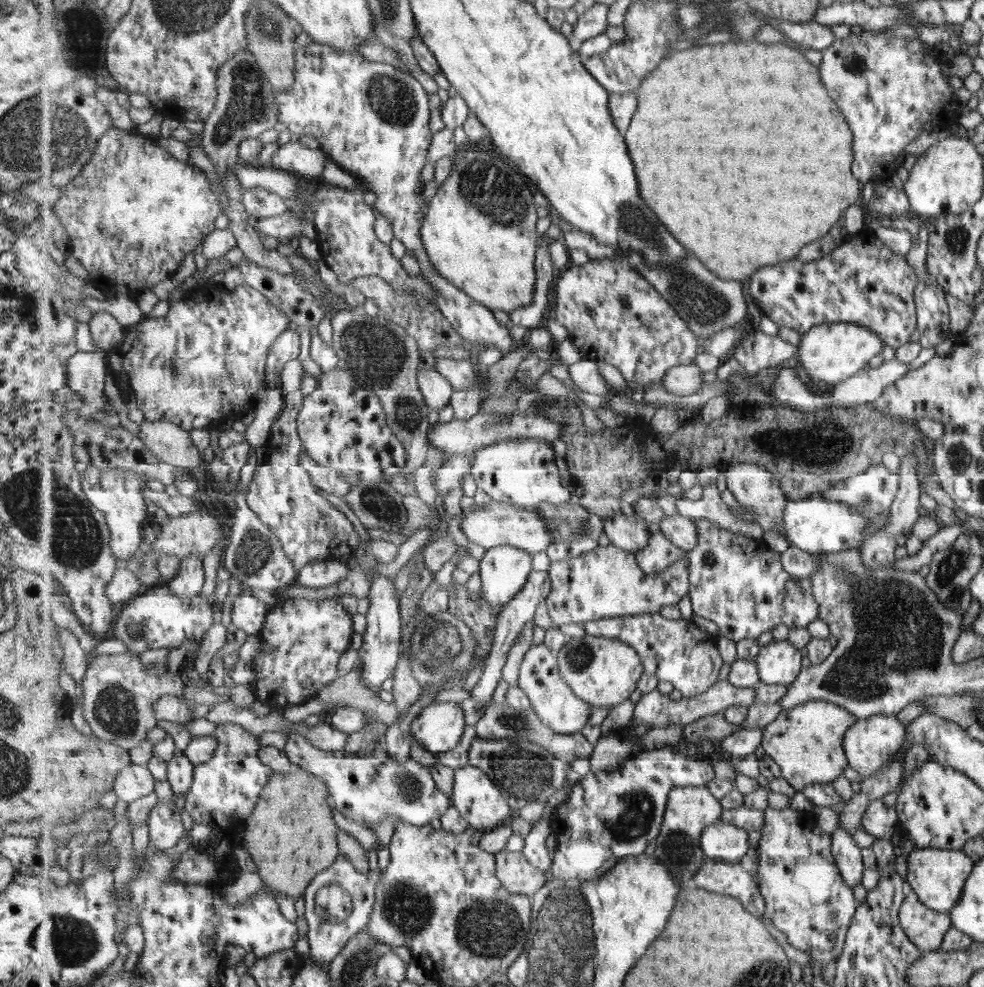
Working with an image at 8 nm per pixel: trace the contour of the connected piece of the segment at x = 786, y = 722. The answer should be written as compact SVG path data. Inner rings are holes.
M814 700L789 710L783 710L777 720L764 730L762 747L771 762L777 764L781 776L795 790L801 791L813 784L832 783L849 766L843 738L858 721L849 709L828 700Z

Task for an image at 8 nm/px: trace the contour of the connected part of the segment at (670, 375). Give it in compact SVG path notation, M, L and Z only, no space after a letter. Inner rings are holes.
M697 364L674 366L663 377L662 385L667 393L677 398L691 396L703 386L703 371Z

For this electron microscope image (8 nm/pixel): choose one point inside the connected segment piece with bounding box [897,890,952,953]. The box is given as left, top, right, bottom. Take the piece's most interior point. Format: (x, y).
(925, 927)

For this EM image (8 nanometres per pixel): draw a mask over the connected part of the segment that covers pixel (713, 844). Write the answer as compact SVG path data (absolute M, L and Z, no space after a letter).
M719 820L703 831L702 847L711 860L739 863L749 850L749 834L747 829Z

